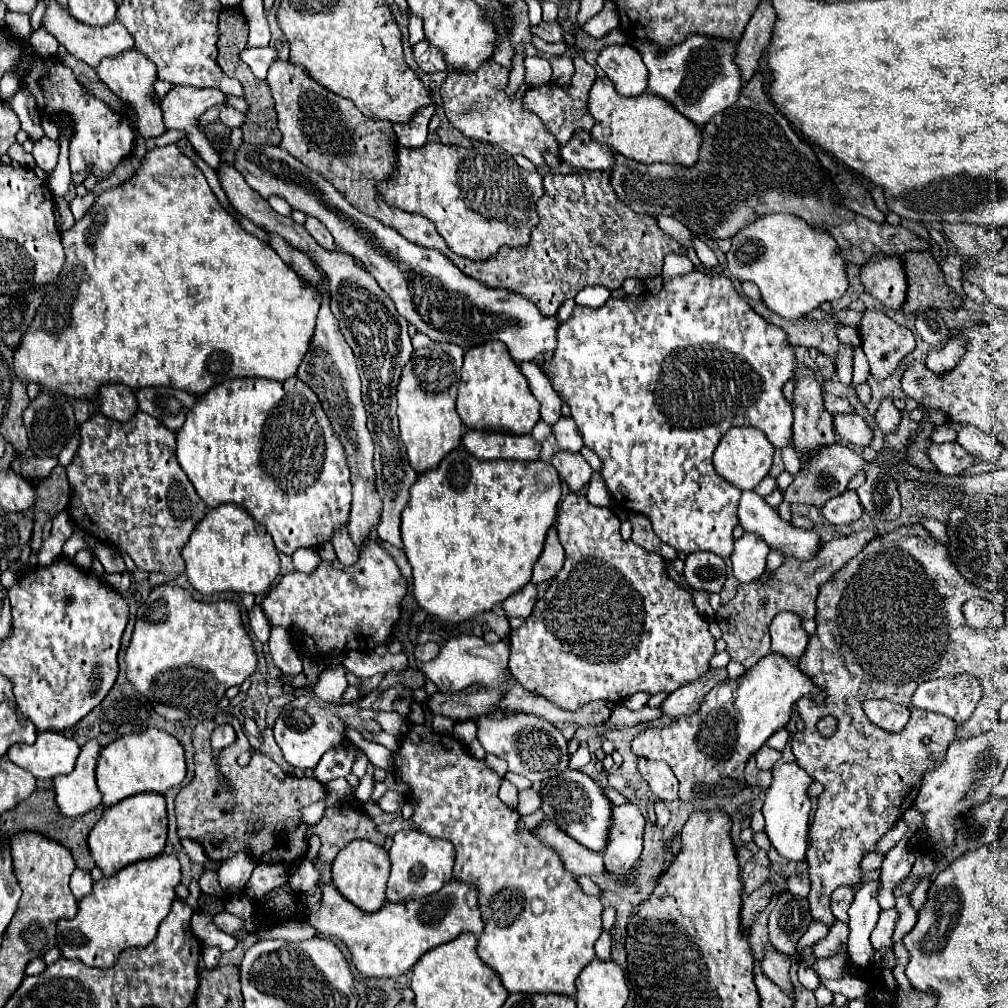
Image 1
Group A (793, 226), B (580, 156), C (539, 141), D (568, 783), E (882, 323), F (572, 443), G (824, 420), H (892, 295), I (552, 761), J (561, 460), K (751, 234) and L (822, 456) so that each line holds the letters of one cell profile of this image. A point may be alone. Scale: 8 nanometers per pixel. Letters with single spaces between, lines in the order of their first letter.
A K
B
C
D
E
F
G
H
I
J
L

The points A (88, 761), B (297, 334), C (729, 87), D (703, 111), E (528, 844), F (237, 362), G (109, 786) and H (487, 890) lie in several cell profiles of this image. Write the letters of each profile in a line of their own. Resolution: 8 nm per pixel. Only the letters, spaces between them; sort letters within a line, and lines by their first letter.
A
B F
C D
E H
G

